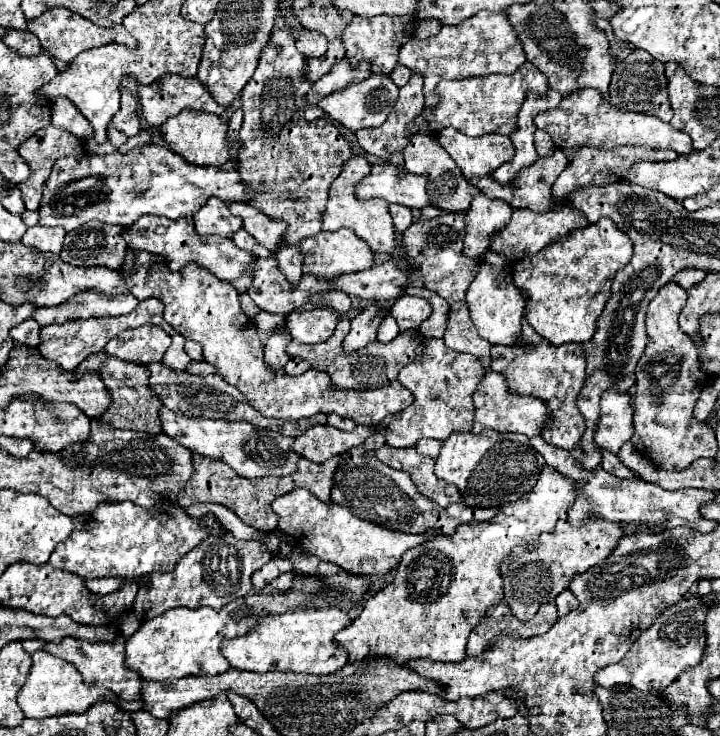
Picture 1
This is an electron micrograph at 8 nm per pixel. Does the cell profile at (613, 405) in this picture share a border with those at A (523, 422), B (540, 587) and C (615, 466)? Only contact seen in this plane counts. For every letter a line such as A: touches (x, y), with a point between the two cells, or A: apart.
A: apart
B: apart
C: touches (609, 451)

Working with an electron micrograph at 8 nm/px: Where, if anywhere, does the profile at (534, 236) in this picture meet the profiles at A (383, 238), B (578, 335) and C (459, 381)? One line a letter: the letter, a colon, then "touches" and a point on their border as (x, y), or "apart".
A: apart
B: touches (551, 242)
C: apart

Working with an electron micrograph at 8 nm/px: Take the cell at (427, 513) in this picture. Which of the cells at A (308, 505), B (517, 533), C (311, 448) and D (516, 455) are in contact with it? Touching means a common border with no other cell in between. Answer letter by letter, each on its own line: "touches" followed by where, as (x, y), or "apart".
A: touches (384, 526)
B: touches (470, 522)
C: touches (350, 451)
D: touches (479, 507)

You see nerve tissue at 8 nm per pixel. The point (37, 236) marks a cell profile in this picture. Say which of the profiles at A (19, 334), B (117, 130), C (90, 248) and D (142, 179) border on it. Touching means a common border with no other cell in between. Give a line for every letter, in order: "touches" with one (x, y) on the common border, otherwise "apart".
A: apart
B: apart
C: touches (63, 242)
D: touches (53, 226)

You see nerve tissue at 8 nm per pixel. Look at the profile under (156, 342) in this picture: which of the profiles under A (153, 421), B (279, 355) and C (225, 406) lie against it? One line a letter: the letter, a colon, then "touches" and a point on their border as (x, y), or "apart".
A: touches (128, 361)
B: apart
C: touches (154, 362)

